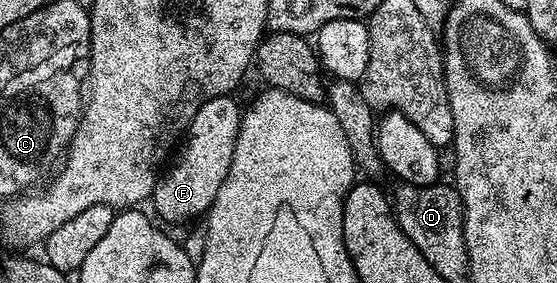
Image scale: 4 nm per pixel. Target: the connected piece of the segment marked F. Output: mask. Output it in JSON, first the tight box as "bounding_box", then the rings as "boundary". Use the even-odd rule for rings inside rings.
{"bounding_box":[150,95,242,223],"boundary":[[[219,95],[206,101],[206,105],[194,113],[194,121],[190,121],[183,136],[176,164],[161,174],[152,190],[150,206],[156,210],[157,220],[180,223],[183,219],[196,219],[199,215],[201,218],[212,208],[214,197],[218,197],[218,189],[222,189],[222,181],[226,181],[240,132],[242,107],[234,100],[232,95]]]}

